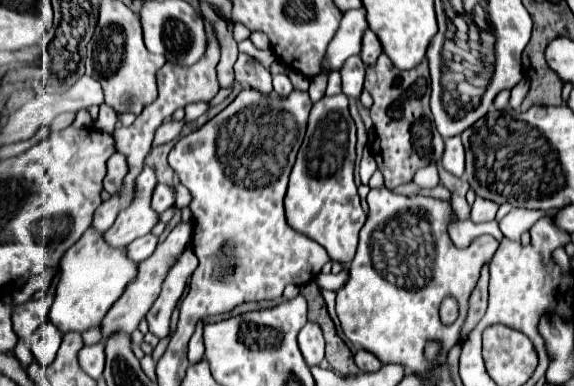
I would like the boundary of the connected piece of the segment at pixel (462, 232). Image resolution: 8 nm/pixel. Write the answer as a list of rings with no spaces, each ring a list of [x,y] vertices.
[[[455,219],[449,227],[447,227],[447,233],[451,237],[451,241],[457,245],[457,247],[469,247],[471,245],[471,239],[483,235],[483,233],[491,233],[495,235],[495,239],[503,239],[499,227],[497,227],[497,221],[491,221],[491,223],[471,223],[469,219]]]

